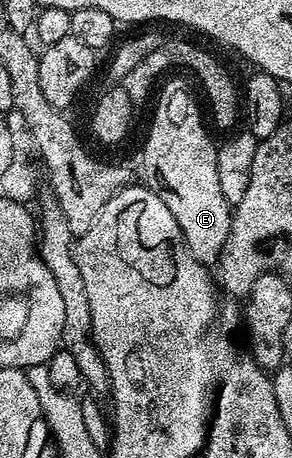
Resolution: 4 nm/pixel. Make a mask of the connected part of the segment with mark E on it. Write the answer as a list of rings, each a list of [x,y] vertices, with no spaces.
[[[171,79],[159,88],[155,100],[156,112],[144,139],[143,182],[155,195],[162,197],[162,205],[174,213],[174,221],[178,221],[178,229],[182,229],[182,237],[188,243],[190,253],[194,253],[199,263],[212,265],[219,260],[226,237],[230,237],[234,207],[226,201],[226,197],[222,197],[216,160],[217,144],[212,143],[204,128],[200,107],[186,80]]]

